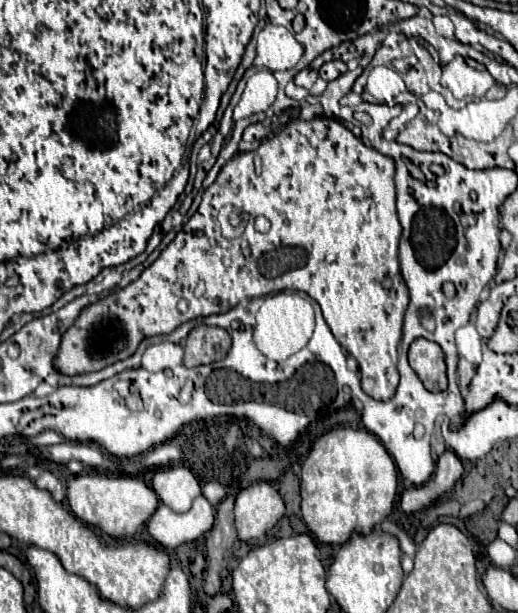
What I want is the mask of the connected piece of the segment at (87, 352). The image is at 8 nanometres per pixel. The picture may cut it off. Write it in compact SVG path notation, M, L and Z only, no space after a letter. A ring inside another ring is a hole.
M290 118L282 132L260 142L256 150L238 152L222 166L214 184L206 188L196 214L138 280L98 298L78 314L66 334L62 334L62 348L58 348L54 368L72 376L96 372L122 358L130 358L144 338L170 334L188 320L228 312L244 298L250 300L282 290L300 290L320 304L334 338L358 360L362 390L374 400L390 400L398 386L396 350L402 338L402 318L408 306L408 288L400 274L398 260L400 234L402 226L398 224L396 214L394 160L364 146L360 138L332 118ZM254 156L266 156L266 166L260 176L254 170ZM226 204L234 204L250 214L244 234L234 240L220 234L220 224L216 220L218 210ZM256 216L266 216L270 220L270 230L266 234L254 230ZM118 324L124 328L120 340Z

